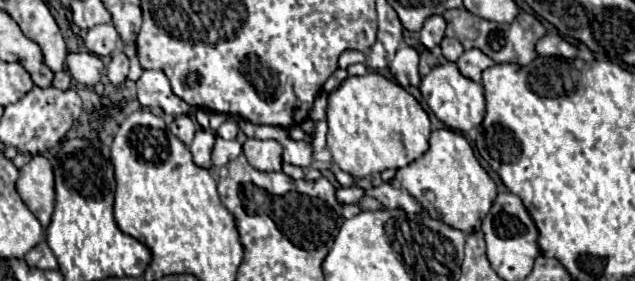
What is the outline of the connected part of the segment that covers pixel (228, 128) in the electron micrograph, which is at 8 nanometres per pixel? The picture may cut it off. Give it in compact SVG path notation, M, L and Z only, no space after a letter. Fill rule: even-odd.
M226 120L226 122L218 128L216 134L222 136L222 138L226 138L226 140L234 140L234 138L238 136L238 124L232 122L232 120Z

